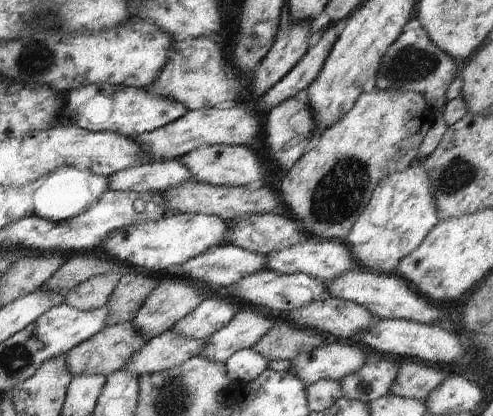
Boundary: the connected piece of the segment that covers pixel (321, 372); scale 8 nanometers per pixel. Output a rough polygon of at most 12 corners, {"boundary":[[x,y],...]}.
{"boundary":[[325,344],[295,356],[306,385],[339,381],[366,363],[361,344]]}

